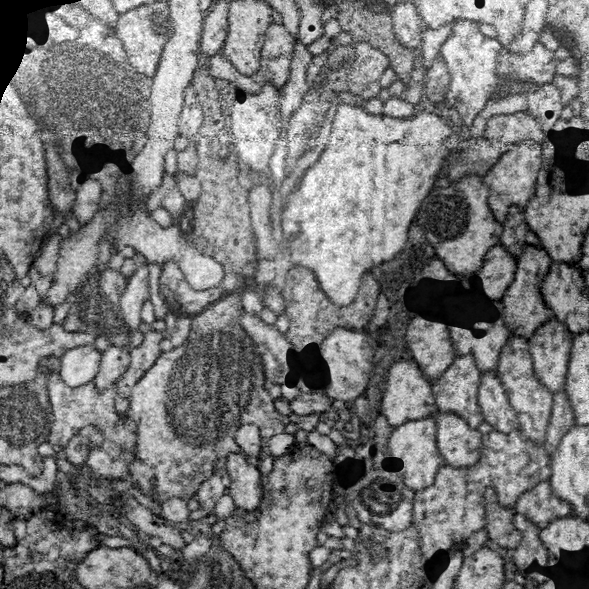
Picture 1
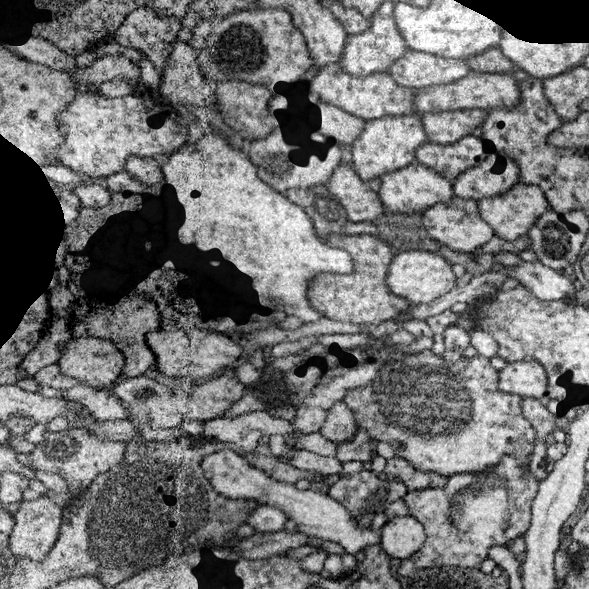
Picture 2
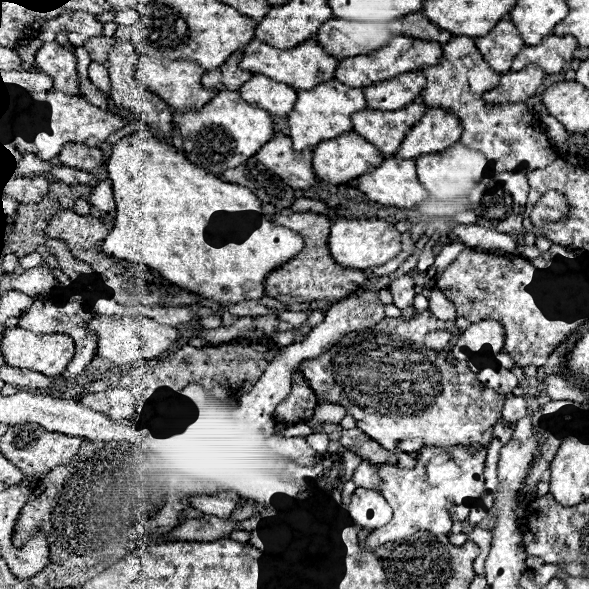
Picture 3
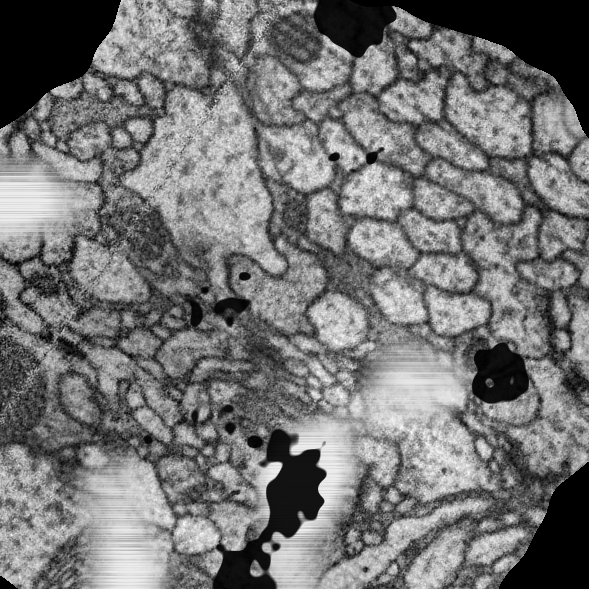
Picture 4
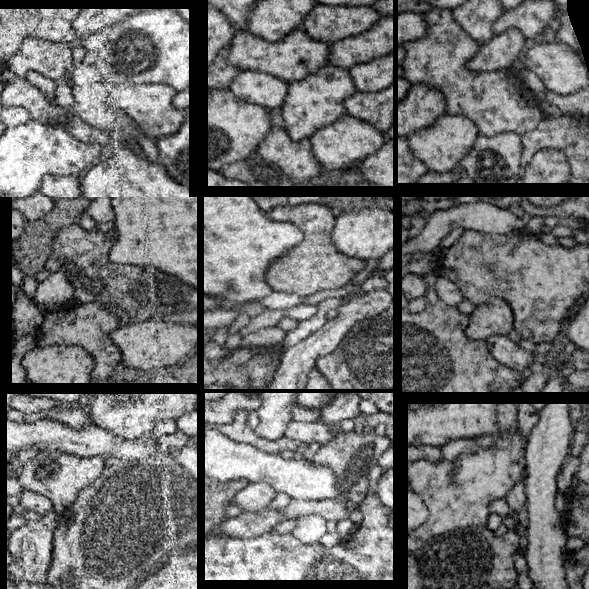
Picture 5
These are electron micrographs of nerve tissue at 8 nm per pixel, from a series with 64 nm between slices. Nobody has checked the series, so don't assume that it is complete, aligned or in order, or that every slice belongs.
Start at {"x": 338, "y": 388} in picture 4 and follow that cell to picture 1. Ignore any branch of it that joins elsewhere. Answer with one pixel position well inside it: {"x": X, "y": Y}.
{"x": 318, "y": 403}

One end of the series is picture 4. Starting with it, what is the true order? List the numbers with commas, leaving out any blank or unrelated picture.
4, 2, 5, 3, 1

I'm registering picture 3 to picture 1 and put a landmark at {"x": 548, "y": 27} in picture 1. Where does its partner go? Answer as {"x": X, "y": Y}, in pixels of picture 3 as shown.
{"x": 21, "y": 48}

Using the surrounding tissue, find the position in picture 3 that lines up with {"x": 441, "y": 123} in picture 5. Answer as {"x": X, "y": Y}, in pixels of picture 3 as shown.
{"x": 452, "y": 153}

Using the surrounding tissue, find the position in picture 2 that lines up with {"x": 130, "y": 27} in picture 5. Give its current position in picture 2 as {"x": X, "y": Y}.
{"x": 239, "y": 22}

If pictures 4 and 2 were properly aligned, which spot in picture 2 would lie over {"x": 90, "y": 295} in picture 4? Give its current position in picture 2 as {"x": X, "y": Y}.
{"x": 191, "y": 380}

